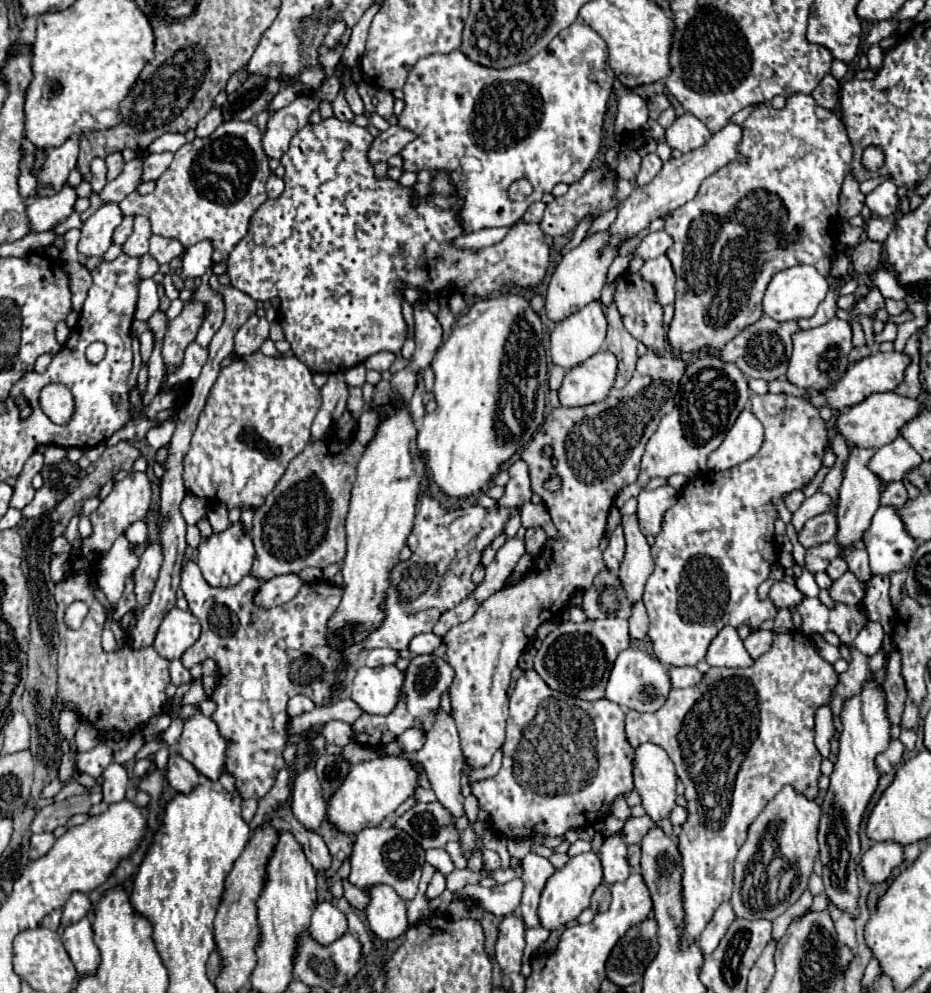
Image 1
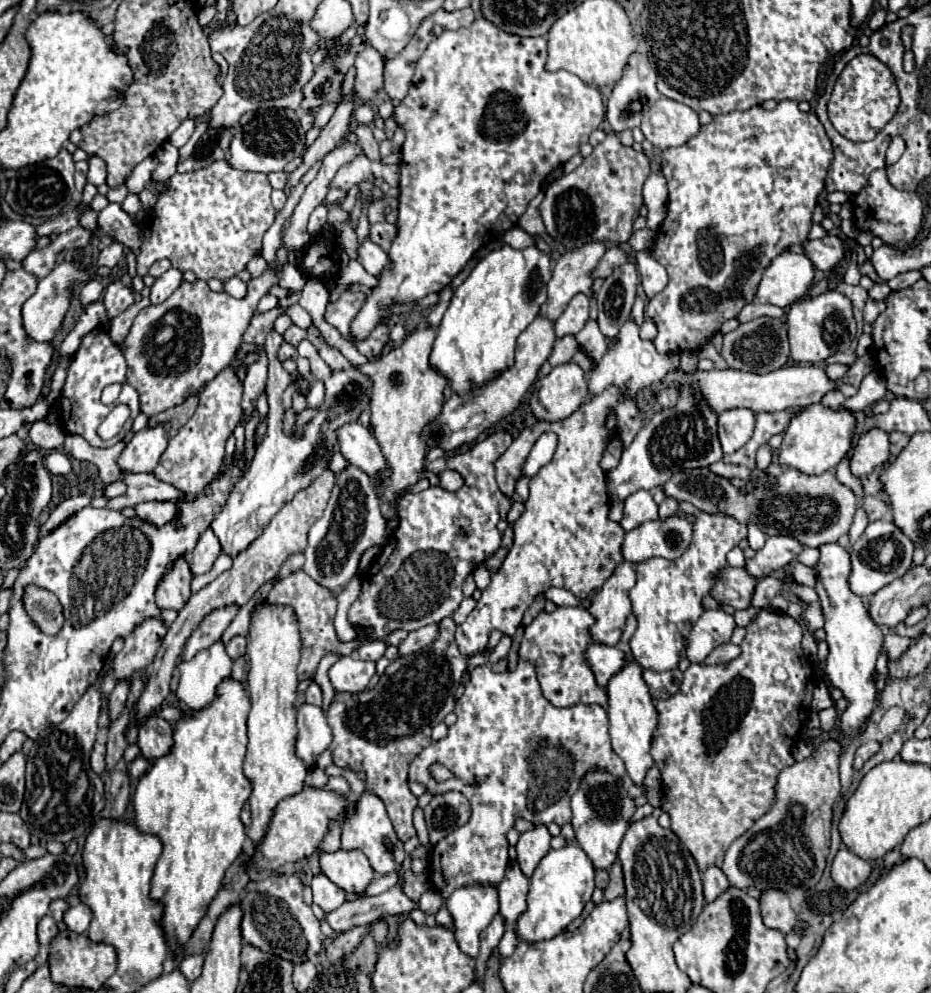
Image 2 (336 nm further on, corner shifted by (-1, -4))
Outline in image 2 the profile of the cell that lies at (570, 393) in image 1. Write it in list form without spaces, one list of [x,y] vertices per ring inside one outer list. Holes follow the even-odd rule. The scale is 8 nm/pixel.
[[[564,363],[536,381],[530,411],[542,421],[562,421],[570,417],[586,397],[588,387],[584,371],[576,363]]]

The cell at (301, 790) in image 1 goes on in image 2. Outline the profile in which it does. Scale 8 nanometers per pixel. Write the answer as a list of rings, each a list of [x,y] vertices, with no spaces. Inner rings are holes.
[[[304,703],[298,709],[298,739],[296,739],[296,755],[308,765],[314,767],[318,755],[328,749],[332,741],[330,727],[326,723],[326,715],[320,707]]]

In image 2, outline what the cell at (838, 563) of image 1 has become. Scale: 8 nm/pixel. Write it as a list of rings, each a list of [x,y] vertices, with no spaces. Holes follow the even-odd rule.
[[[804,547],[804,549],[798,553],[796,561],[804,563],[804,565],[808,565],[808,567],[814,567],[814,563],[818,563],[818,549],[810,549],[810,547]]]

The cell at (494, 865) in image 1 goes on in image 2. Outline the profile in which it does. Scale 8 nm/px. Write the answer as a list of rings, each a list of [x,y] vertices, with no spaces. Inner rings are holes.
[[[460,887],[446,901],[446,907],[454,919],[458,947],[466,955],[476,957],[480,951],[478,937],[498,913],[496,887]]]

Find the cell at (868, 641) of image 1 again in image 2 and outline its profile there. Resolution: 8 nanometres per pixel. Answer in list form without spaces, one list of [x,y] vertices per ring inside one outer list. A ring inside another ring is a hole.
[[[878,519],[878,521],[868,523],[868,527],[860,535],[860,539],[848,547],[850,561],[852,561],[852,571],[848,577],[850,589],[858,597],[874,595],[874,591],[878,591],[878,587],[892,583],[894,579],[902,577],[910,569],[912,551],[914,551],[914,545],[910,543],[910,539],[906,539],[906,535],[902,535],[902,531],[898,531],[898,527],[894,527],[892,521]]]

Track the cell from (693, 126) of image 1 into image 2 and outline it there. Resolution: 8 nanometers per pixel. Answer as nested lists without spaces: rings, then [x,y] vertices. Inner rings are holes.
[[[660,97],[654,107],[644,115],[640,125],[644,137],[658,149],[678,147],[694,137],[700,129],[698,113],[688,105],[668,97]]]

